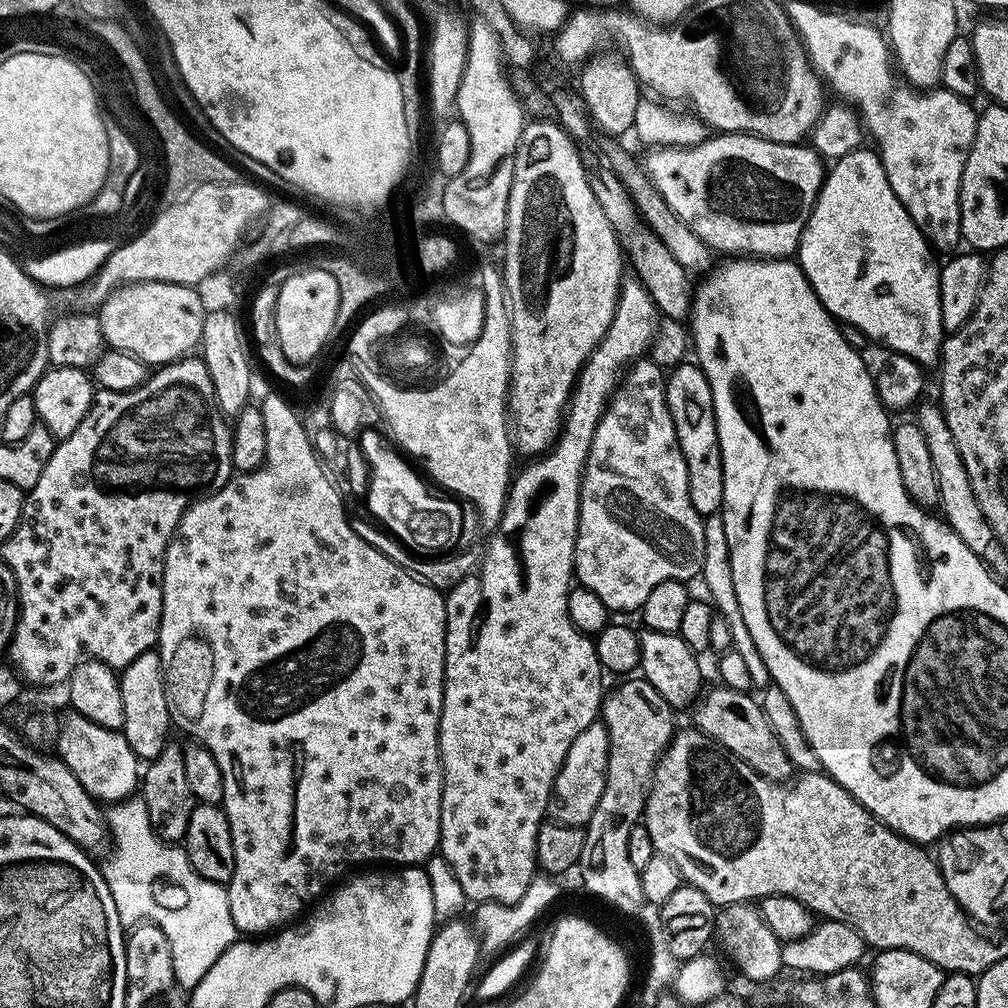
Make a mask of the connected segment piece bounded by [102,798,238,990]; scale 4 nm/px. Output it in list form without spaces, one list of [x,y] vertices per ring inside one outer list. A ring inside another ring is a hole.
[[[129,798],[113,803],[109,808],[112,809],[107,809],[106,823],[114,844],[116,840],[116,849],[112,852],[112,860],[102,864],[102,871],[104,880],[110,886],[114,906],[120,915],[120,923],[135,926],[147,922],[158,926],[172,943],[172,966],[177,984],[185,990],[191,990],[198,986],[206,970],[210,970],[210,966],[214,966],[221,954],[238,939],[234,918],[230,918],[227,887],[202,878],[202,874],[198,874],[194,866],[190,866],[183,847],[165,842],[156,835],[156,831],[150,826],[150,814],[146,810],[144,800]]]

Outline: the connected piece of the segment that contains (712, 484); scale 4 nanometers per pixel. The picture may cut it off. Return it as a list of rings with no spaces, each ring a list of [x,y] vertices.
[[[685,362],[677,364],[667,373],[664,393],[666,394],[666,406],[670,410],[670,418],[674,422],[680,453],[688,467],[690,502],[702,518],[717,515],[722,506],[724,475],[720,461],[710,382],[706,382],[704,371],[699,366],[692,362]]]

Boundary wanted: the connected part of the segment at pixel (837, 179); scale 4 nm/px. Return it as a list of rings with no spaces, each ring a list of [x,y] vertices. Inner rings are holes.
[[[861,146],[856,148],[850,154],[842,158],[831,161],[824,177],[824,184],[820,187],[820,192],[816,195],[816,201],[812,206],[812,211],[808,213],[808,218],[804,222],[804,228],[800,231],[800,244],[798,247],[798,263],[806,278],[812,287],[812,293],[819,298],[822,306],[829,312],[840,324],[849,324],[858,330],[869,341],[877,340],[880,344],[885,344],[888,352],[897,352],[906,354],[914,358],[924,370],[930,369],[940,363],[940,345],[944,343],[946,335],[942,326],[942,312],[940,306],[940,269],[937,261],[932,261],[934,257],[933,249],[930,247],[927,238],[918,230],[918,226],[910,218],[906,206],[898,202],[898,194],[890,190],[890,182],[886,178],[886,170],[882,166],[879,155],[871,147]]]

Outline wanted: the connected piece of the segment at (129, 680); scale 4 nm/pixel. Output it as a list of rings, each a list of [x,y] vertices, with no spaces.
[[[159,651],[138,654],[134,662],[130,662],[122,669],[119,677],[122,690],[122,711],[126,713],[126,722],[122,729],[126,742],[130,750],[134,750],[137,761],[153,760],[169,741],[168,728],[173,727],[170,710],[166,706],[166,686]]]

